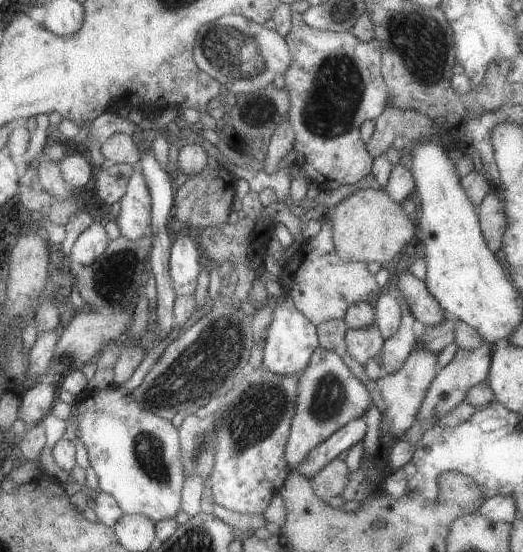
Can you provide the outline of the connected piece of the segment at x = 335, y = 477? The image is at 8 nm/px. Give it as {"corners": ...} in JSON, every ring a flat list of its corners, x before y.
{"corners":[[338,458,332,459,328,465,324,465,320,471,316,471,310,477,310,487,314,495,327,502,331,497,340,496,348,481,348,473,344,461]]}

